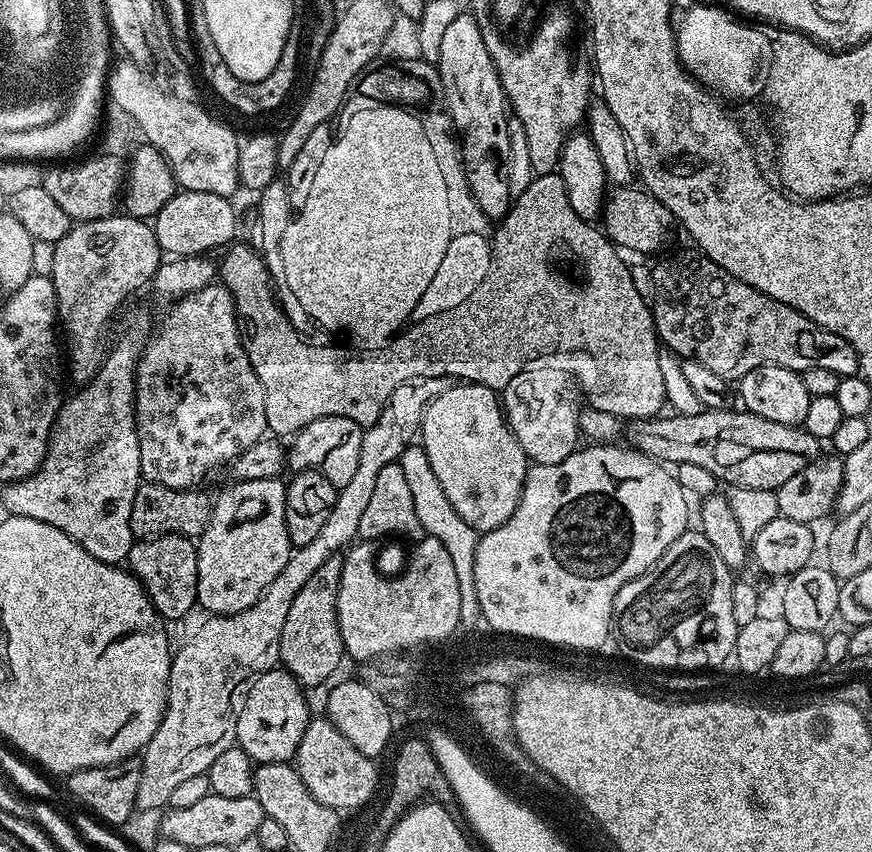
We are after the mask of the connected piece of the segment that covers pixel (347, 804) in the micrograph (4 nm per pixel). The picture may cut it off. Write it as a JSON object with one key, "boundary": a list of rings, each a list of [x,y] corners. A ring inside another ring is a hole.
{"boundary":[[[327,718],[309,719],[294,757],[294,767],[302,782],[306,782],[306,790],[310,790],[310,794],[314,794],[314,798],[322,802],[322,806],[337,810],[360,810],[369,799],[377,795],[376,764],[373,757],[350,746],[350,742],[346,742],[346,738]]]}

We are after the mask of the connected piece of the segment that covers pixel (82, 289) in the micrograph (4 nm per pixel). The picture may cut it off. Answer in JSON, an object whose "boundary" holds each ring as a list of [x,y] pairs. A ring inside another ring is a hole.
{"boundary":[[[127,214],[79,221],[52,248],[54,261],[50,277],[54,282],[57,317],[63,328],[63,335],[64,332],[66,334],[72,376],[78,384],[85,384],[96,376],[106,359],[104,338],[110,320],[130,294],[142,287],[146,288],[151,283],[163,263],[164,253],[160,249],[153,225]]]}

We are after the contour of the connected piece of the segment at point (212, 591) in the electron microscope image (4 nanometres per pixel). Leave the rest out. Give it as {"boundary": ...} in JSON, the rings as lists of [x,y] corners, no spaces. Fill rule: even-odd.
{"boundary":[[[277,478],[274,480],[238,480],[229,483],[229,488],[221,494],[220,497],[215,497],[212,506],[212,517],[206,526],[206,530],[198,538],[196,544],[196,557],[198,558],[198,582],[196,583],[196,602],[202,609],[205,608],[205,613],[214,616],[229,616],[230,614],[238,614],[242,610],[246,610],[250,606],[254,606],[254,602],[258,602],[258,598],[263,594],[270,582],[274,582],[274,578],[278,578],[278,574],[282,574],[282,566],[286,566],[286,562],[292,557],[294,545],[288,527],[286,526],[286,484],[283,479]]]}

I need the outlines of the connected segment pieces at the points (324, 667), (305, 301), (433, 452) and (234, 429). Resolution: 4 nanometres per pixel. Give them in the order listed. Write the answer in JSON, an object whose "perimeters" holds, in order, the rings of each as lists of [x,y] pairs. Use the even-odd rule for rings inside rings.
{"perimeters":[[[[339,555],[322,562],[310,582],[306,582],[302,590],[298,590],[294,603],[290,606],[290,614],[286,614],[280,639],[280,664],[284,671],[289,672],[302,686],[324,683],[327,685],[333,679],[331,676],[339,670],[340,659],[345,659],[346,653],[338,630],[336,613],[343,565],[344,561]]],[[[388,106],[377,112],[365,114],[363,124],[350,127],[344,140],[332,152],[327,152],[328,160],[322,160],[318,165],[316,184],[311,184],[312,196],[306,196],[305,205],[297,209],[291,223],[283,231],[279,250],[282,255],[283,285],[287,286],[291,296],[318,325],[330,332],[344,332],[350,334],[364,346],[381,347],[388,340],[393,339],[408,323],[410,316],[420,301],[426,287],[433,279],[445,253],[453,238],[450,228],[449,207],[446,195],[446,181],[443,178],[445,170],[438,166],[434,158],[433,147],[423,129],[423,122],[413,111],[399,107],[397,112],[391,112]],[[377,136],[379,140],[374,138]]],[[[453,383],[451,388],[447,388],[430,402],[424,420],[420,423],[418,436],[426,450],[426,458],[430,458],[430,467],[438,477],[438,483],[442,485],[446,498],[450,498],[450,506],[458,510],[465,522],[470,522],[476,533],[494,530],[502,526],[502,522],[506,522],[510,514],[514,514],[524,489],[530,461],[508,427],[501,397],[493,389],[481,384]]],[[[222,282],[207,284],[202,290],[190,296],[182,296],[171,305],[172,308],[164,316],[164,321],[151,333],[144,352],[140,355],[140,365],[136,367],[136,433],[140,439],[140,475],[147,483],[161,484],[167,488],[195,489],[196,484],[211,468],[219,464],[231,465],[242,450],[250,450],[254,442],[265,439],[268,423],[266,422],[266,398],[262,390],[262,382],[258,382],[258,374],[254,374],[254,366],[250,366],[250,358],[246,358],[244,344],[240,340],[240,323],[236,320],[236,303],[232,291]]]]}

